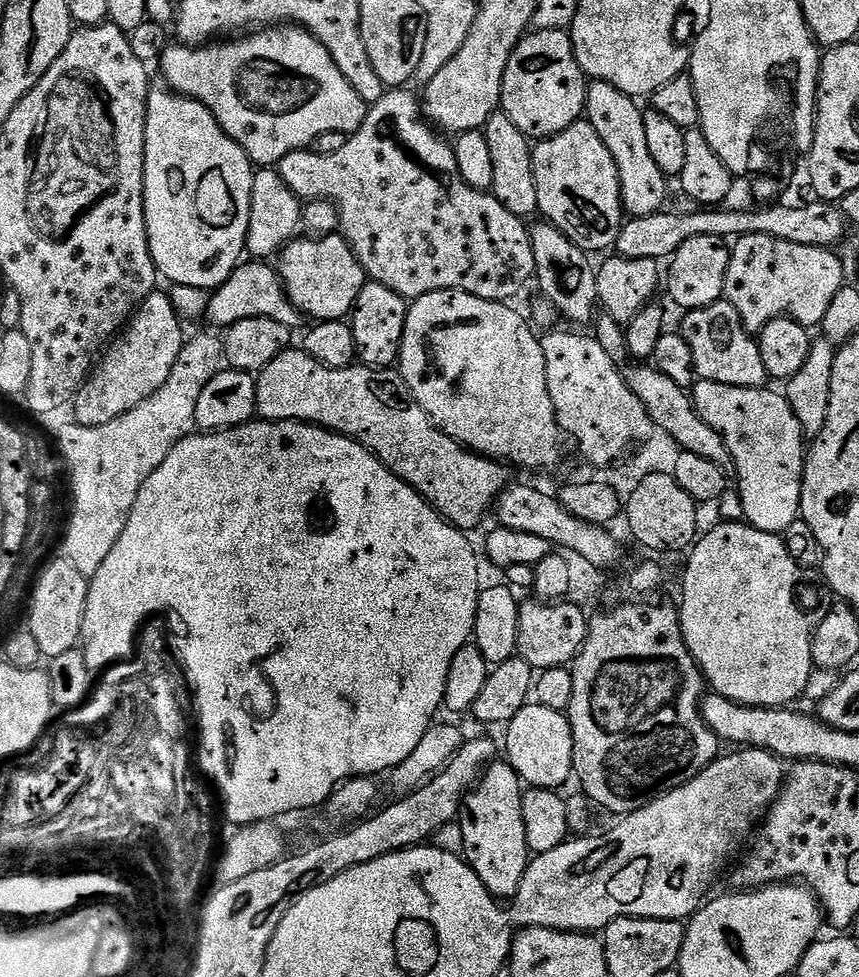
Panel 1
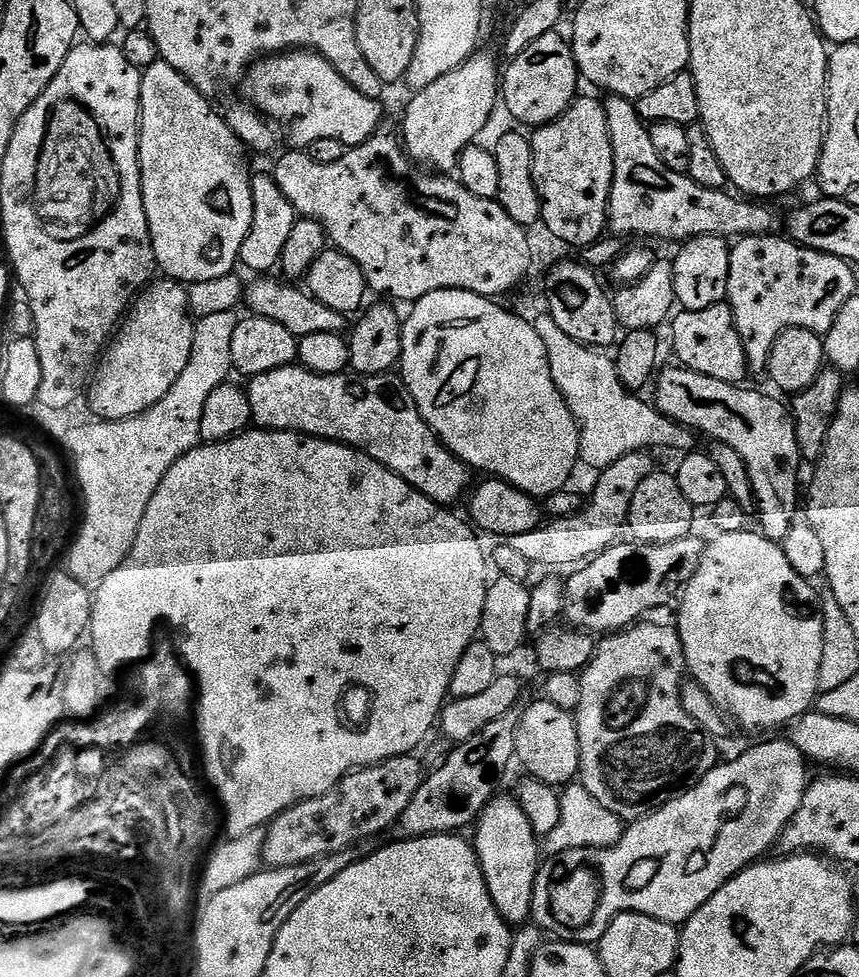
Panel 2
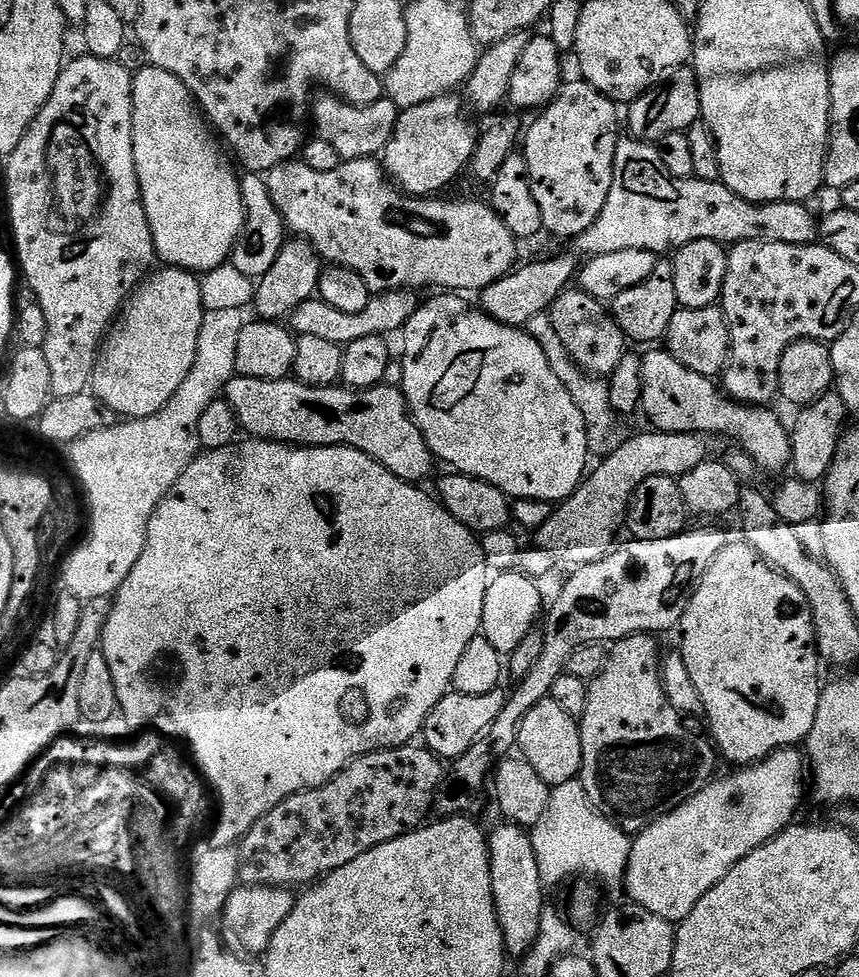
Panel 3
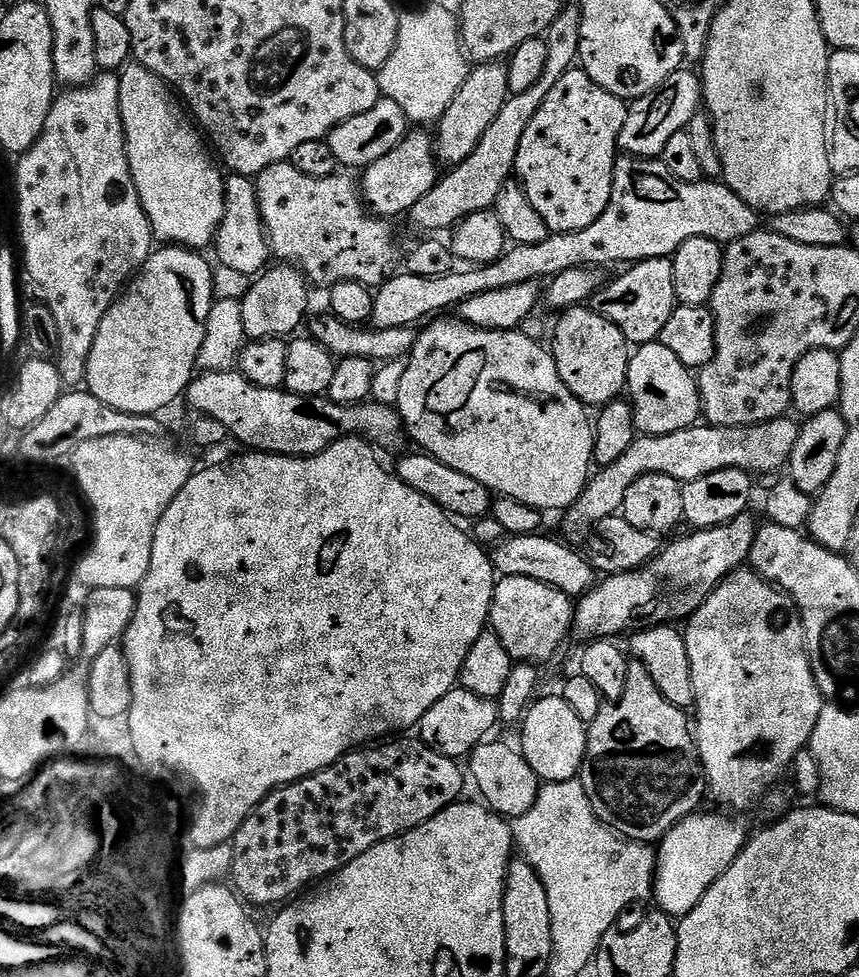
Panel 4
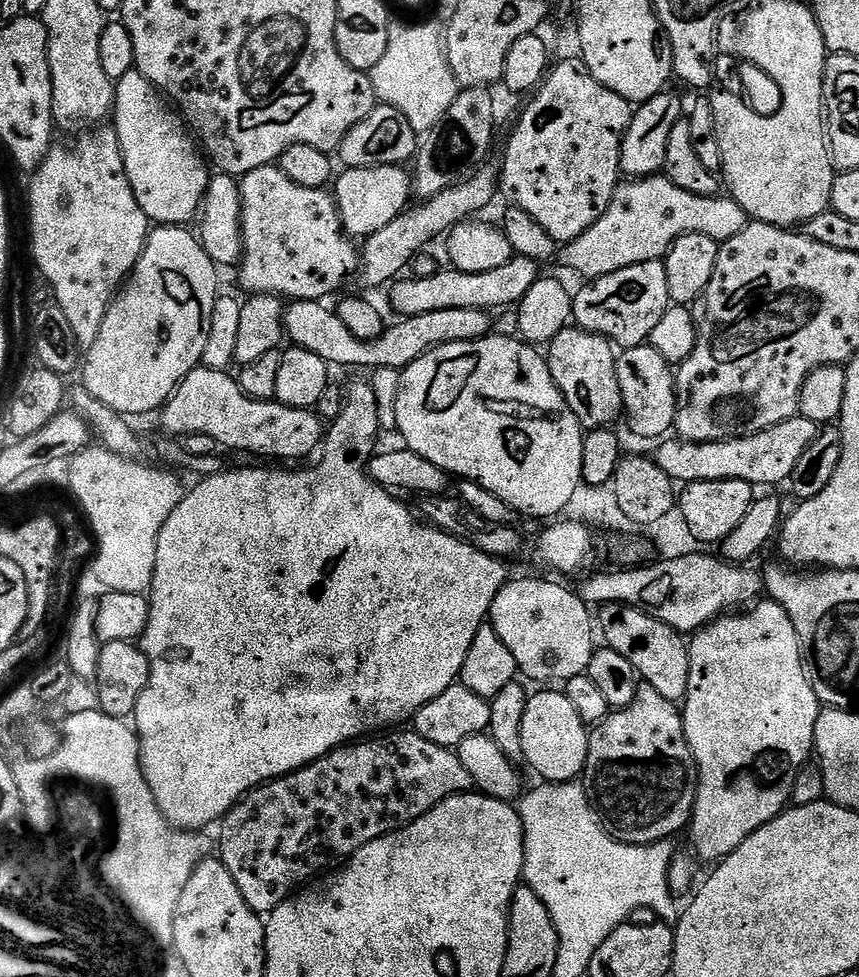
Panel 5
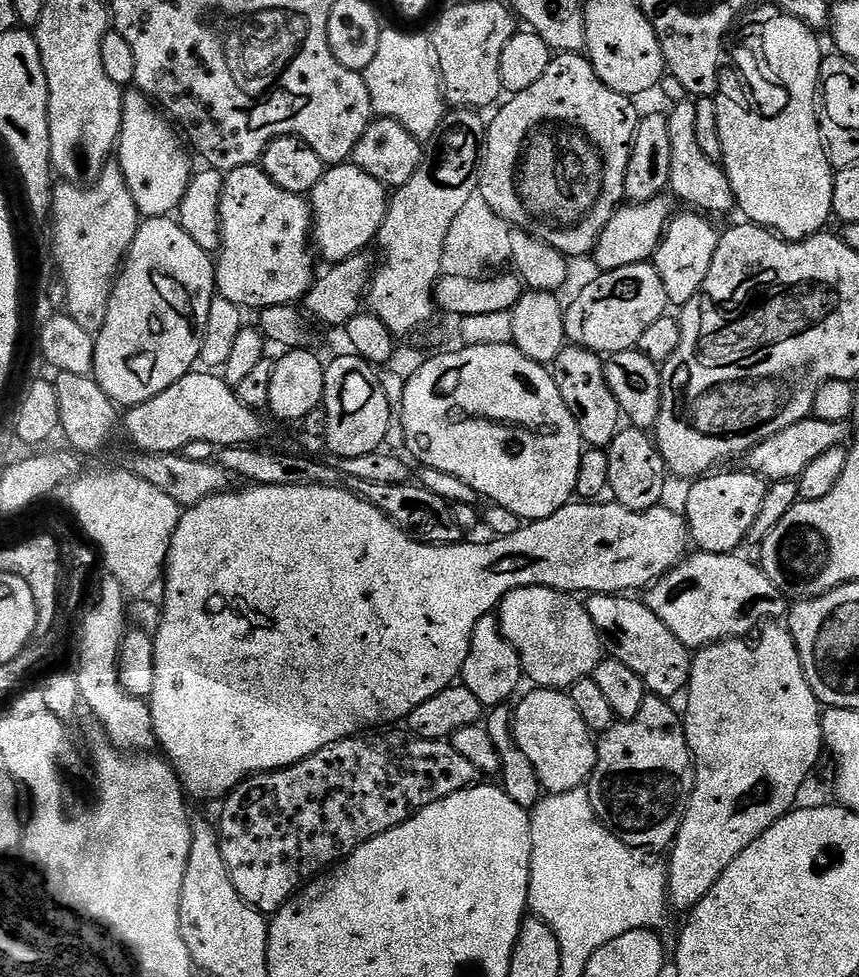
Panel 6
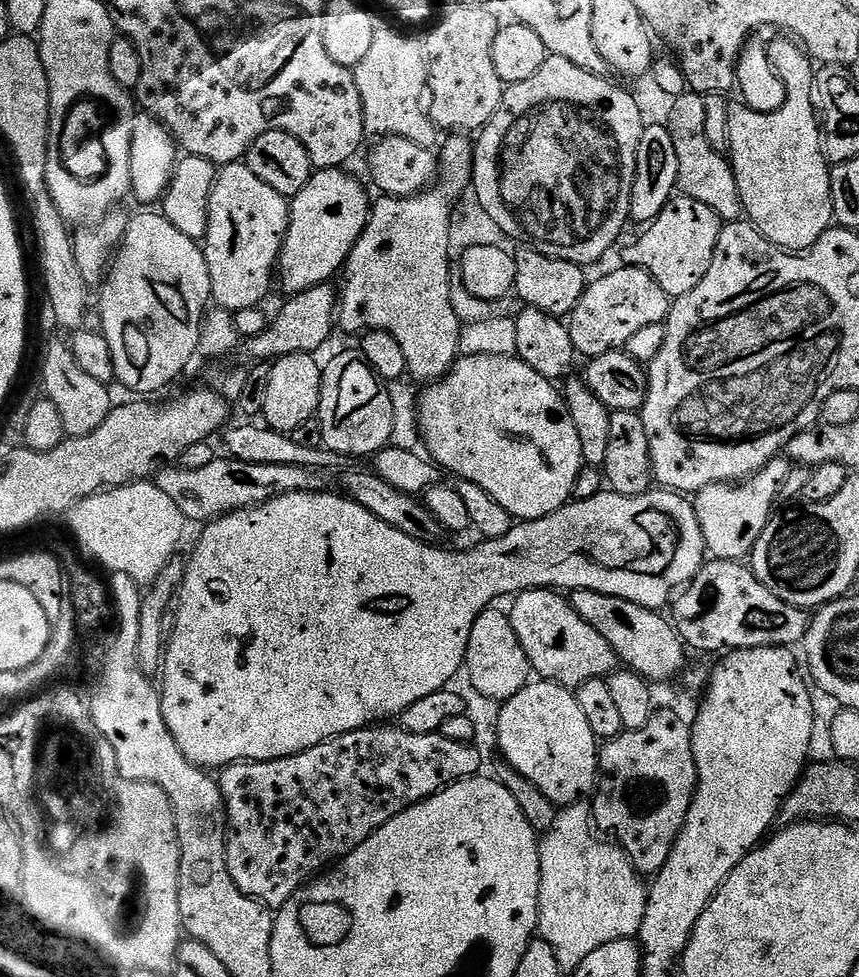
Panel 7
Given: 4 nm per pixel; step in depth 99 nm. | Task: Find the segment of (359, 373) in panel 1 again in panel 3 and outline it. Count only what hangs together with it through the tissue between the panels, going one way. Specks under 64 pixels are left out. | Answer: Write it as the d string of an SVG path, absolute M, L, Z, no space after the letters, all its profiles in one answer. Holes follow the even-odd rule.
M239 374L233 376L231 382L225 386L223 395L236 416L237 425L244 428L249 437L258 440L275 440L278 444L291 444L306 448L325 448L326 446L342 446L357 448L370 458L374 458L386 470L390 470L398 478L409 482L424 482L432 472L434 457L426 438L412 421L412 414L408 411L408 404L404 401L404 393L399 387L377 386L357 390L343 386L330 388L315 388L303 384L298 379L263 380L262 378L246 378Z

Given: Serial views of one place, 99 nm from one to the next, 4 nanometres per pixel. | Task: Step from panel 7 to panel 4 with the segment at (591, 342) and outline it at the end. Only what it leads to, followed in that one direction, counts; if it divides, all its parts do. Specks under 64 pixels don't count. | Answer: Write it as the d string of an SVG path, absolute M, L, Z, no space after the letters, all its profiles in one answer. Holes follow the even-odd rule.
M663 256L653 260L641 260L639 264L633 264L621 272L624 273L617 280L609 279L603 287L591 293L592 311L614 322L614 326L622 330L629 345L639 346L659 341L662 326L670 322L670 314L674 314L678 306L671 259Z

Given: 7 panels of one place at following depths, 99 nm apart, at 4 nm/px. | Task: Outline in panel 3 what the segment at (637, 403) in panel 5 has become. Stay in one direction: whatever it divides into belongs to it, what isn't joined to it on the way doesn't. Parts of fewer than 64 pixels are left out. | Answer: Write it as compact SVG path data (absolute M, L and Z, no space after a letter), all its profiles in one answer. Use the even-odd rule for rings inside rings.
M661 350L661 352L643 353L642 359L642 412L648 415L648 420L653 429L661 432L702 432L713 434L721 432L724 436L729 436L730 441L738 442L739 447L750 456L756 463L756 467L768 472L780 472L787 469L792 462L792 437L786 424L783 424L768 406L753 406L742 404L738 400L729 398L718 387L717 381L711 376L703 376L678 362L671 352Z

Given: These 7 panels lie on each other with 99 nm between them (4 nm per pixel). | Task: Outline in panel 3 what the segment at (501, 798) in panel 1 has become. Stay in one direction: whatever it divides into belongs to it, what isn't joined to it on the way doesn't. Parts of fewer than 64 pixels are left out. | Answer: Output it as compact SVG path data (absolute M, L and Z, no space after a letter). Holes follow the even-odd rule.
M511 822L501 825L501 828L493 830L492 837L488 840L486 871L492 879L492 897L498 922L502 926L504 951L509 957L523 958L534 946L534 938L538 938L538 926L542 922L542 914L546 911L546 885L538 874L538 858L534 858L531 835Z

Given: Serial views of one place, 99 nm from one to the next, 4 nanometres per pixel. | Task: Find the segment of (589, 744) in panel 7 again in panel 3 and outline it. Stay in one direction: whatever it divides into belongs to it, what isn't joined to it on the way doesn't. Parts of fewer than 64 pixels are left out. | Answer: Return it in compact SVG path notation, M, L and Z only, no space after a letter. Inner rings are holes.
M552 699L538 702L520 727L520 738L518 741L519 755L530 766L534 766L538 778L550 786L570 782L577 779L582 766L582 738L580 737L580 726L577 720L570 718L562 706Z

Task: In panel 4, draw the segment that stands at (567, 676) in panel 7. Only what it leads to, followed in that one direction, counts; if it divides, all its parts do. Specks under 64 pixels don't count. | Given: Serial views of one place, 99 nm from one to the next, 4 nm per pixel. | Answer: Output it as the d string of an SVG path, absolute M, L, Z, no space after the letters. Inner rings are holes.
M506 576L497 579L496 589L492 595L492 609L488 615L490 621L491 631L495 632L496 636L502 642L502 646L506 646L506 654L510 654L513 661L523 662L526 664L535 664L537 666L543 665L543 660L552 660L556 656L556 651L564 644L564 639L570 636L572 632L572 613L574 611L573 597L562 594L562 590L554 590L554 586L546 586L542 582L534 582L534 578L514 578L513 576Z

